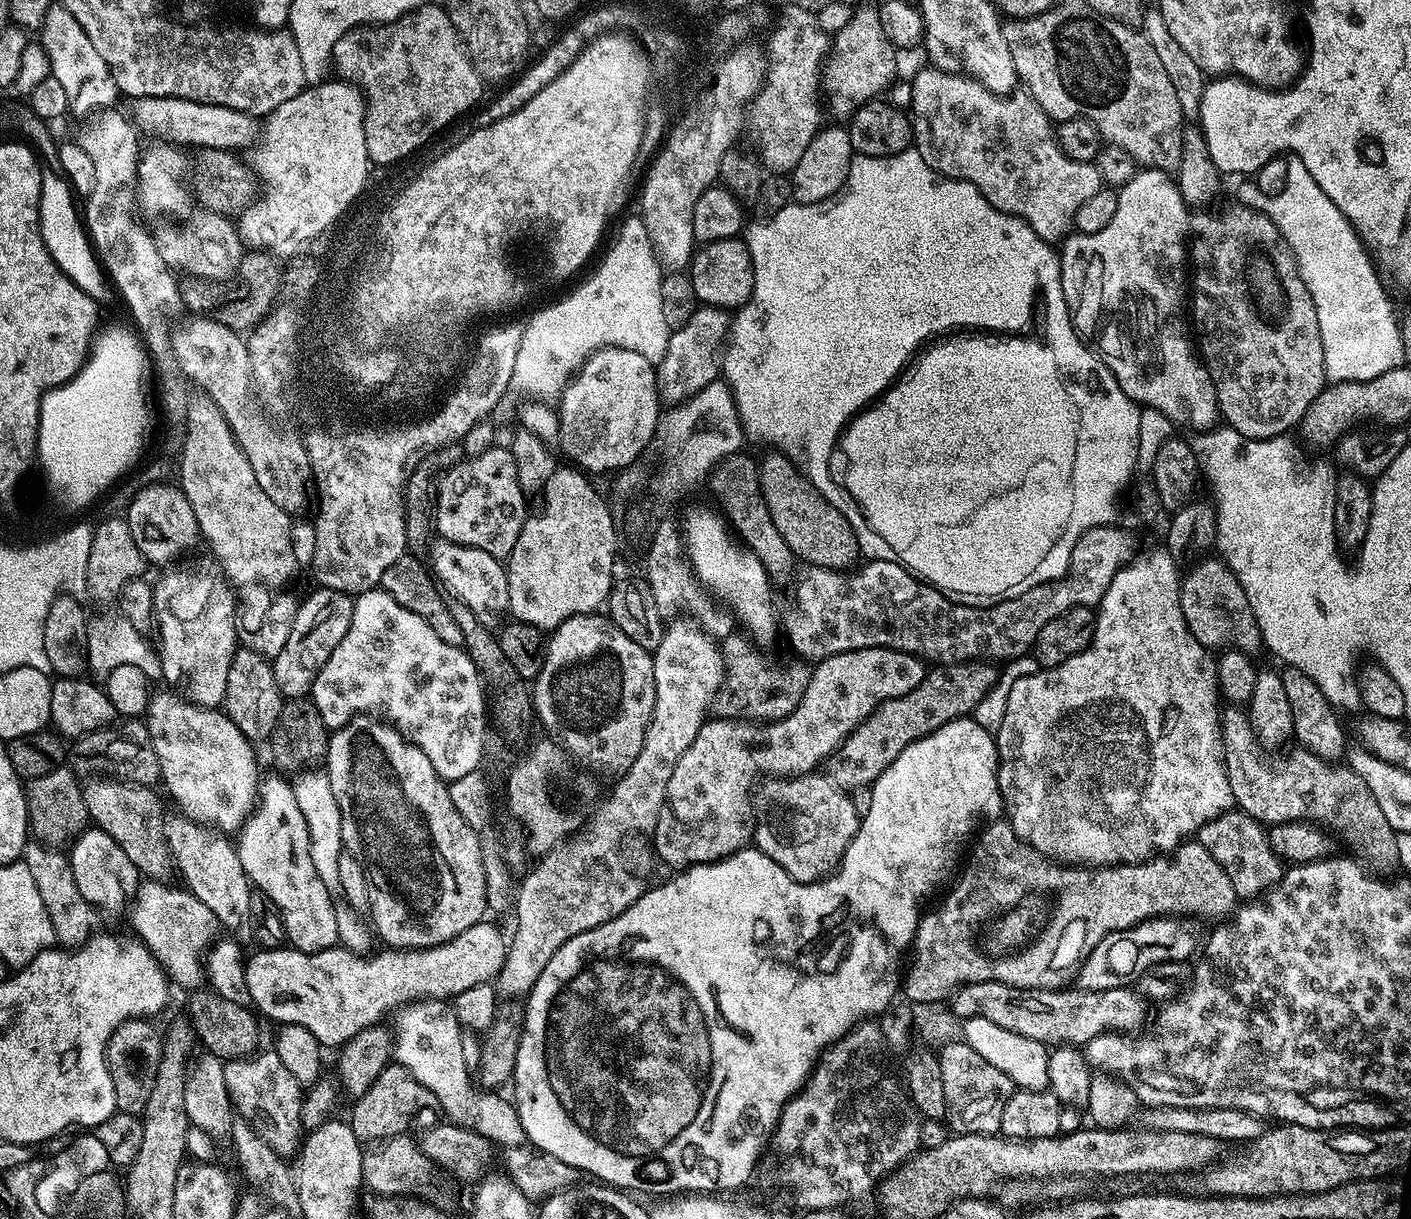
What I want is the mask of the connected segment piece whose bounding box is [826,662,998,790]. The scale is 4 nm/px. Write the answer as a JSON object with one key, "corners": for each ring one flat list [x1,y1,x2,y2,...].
{"corners":[[988,662,933,667,916,688,908,694,879,704,844,739,843,744,826,761,828,779,833,780,841,790,866,788,875,784,877,778,892,765,894,758,898,758,898,754,906,750,906,746,930,735,931,732,937,732,951,720,959,720,975,713,984,695,998,683,998,676,992,668,995,667]]}

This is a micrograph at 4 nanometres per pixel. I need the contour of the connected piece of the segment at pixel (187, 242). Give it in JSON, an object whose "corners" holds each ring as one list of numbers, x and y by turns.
{"corners":[[210,216,198,218,190,230,166,230,154,239,158,253,168,267,173,270,185,268,185,273,201,276,209,282,224,280,227,276,235,277,242,264,242,257,246,251,240,239,237,225,226,216]]}

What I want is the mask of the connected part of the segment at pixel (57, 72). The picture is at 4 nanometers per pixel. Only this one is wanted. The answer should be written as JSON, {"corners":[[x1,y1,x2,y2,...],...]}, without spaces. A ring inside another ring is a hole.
{"corners":[[54,2,46,10,46,18,38,29,38,42,46,50,46,58,50,58,51,76,58,78,59,84,66,90,73,113,77,112,84,118,101,109,111,109,116,104,118,89,106,66,106,58,94,50,94,42,86,38,86,30,78,26,78,18,74,18,74,14,70,14,63,3]]}

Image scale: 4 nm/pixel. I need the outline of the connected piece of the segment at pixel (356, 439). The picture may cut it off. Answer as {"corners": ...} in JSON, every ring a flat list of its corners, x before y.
{"corners":[[506,382,496,384,498,398,470,398,470,394,462,390,462,394,448,394,444,406,435,409,429,415,432,416,429,420,420,420,417,424,406,425,405,428,388,426,381,432,365,428,360,432,344,430,338,436,317,432,311,439,306,440,314,488,315,491,316,488,320,491,320,513,314,518,317,541,310,561,310,568,316,575,315,583,319,587,345,592,347,596,355,598,379,585,382,574,386,574,386,569,398,562,398,558,405,556,408,548,404,514,410,466,420,464,426,453,435,453,434,450,439,444,459,445,464,436,470,434,470,430,474,430,474,426,485,423,491,417,488,415,501,407,509,392]]}

